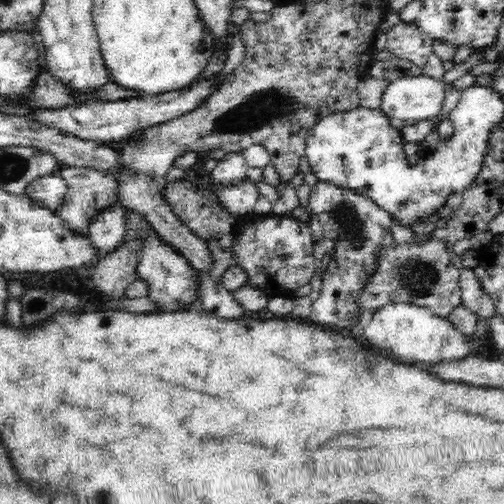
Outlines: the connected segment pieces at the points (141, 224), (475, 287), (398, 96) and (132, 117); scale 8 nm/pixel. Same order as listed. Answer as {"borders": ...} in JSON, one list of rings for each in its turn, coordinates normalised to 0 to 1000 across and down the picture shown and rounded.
{"borders":[[[[248,411],[246,421],[246,472],[248,476],[272,474],[276,480],[276,514],[270,516],[270,548],[294,565],[294,591],[310,601],[313,619],[355,619],[377,615],[377,605],[397,595],[395,540],[383,532],[379,520],[345,498],[321,470],[306,458],[302,442],[278,421],[262,419]]],[[[917,532],[913,544],[913,569],[917,571],[919,603],[933,621],[968,637],[984,621],[976,593],[960,583],[952,562],[944,556],[940,538],[933,532]]],[[[845,149],[829,153],[800,153],[792,159],[776,161],[762,187],[758,187],[758,198],[754,198],[754,218],[774,238],[800,238],[806,240],[812,234],[823,240],[839,240],[849,234],[859,234],[873,226],[877,218],[877,202],[881,202],[885,169],[877,159],[857,157]]],[[[399,157],[389,165],[381,165],[373,175],[329,183],[312,188],[288,188],[286,192],[262,192],[254,198],[228,198],[206,202],[183,202],[177,206],[159,206],[151,214],[127,210],[127,214],[111,216],[62,216],[56,224],[60,236],[79,240],[95,252],[115,256],[131,268],[151,268],[163,276],[183,278],[190,284],[204,286],[208,282],[238,282],[298,250],[337,242],[345,234],[393,214],[393,206],[401,206],[413,190],[421,190],[421,183],[437,171],[437,161],[425,157]]]]}

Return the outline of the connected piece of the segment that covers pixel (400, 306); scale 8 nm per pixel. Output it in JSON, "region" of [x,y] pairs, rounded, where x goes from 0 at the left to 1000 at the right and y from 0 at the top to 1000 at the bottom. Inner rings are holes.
{"region":[[[813,601],[762,603],[758,611],[738,621],[738,635],[718,651],[716,663],[738,687],[774,694],[782,714],[798,718],[800,724],[817,724],[821,718],[833,718],[833,722],[897,720],[901,714],[917,714],[933,704],[946,683],[909,659],[887,631],[865,627],[849,611],[825,609]]]}

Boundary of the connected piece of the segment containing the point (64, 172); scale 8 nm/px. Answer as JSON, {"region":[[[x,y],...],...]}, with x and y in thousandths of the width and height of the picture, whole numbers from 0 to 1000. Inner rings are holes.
{"region":[[[117,331],[119,347],[131,359],[135,377],[129,385],[125,403],[111,417],[109,427],[117,437],[125,437],[129,448],[149,464],[171,464],[177,448],[198,421],[220,413],[222,405],[240,405],[236,387],[236,349],[222,341],[198,339],[183,331]]]}

